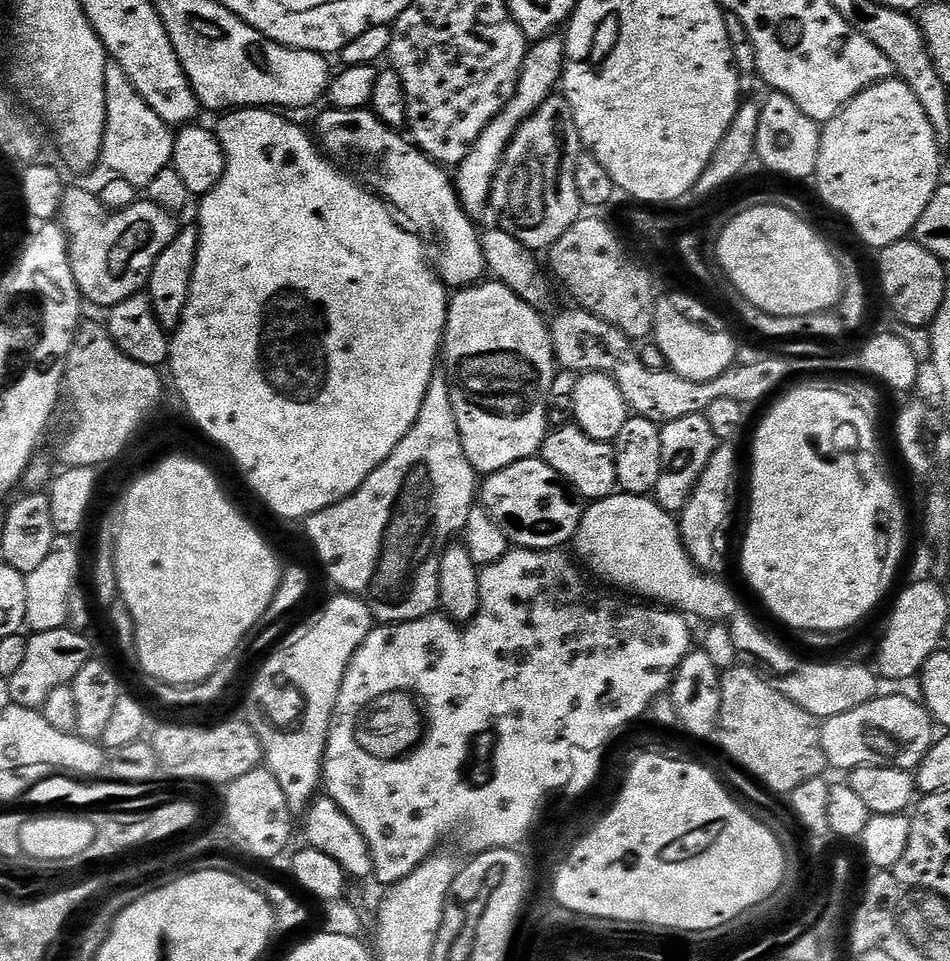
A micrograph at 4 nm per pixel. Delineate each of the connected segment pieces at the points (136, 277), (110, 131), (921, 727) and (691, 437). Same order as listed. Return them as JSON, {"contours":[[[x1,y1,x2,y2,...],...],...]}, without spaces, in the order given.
{"contours":[[[69,187,60,199,59,223,68,236,68,257,74,270,74,282,78,286,81,297,101,310,114,307,118,302,126,302,126,298,137,295,147,285,148,275,158,262,158,254,174,242,178,231,177,217,173,213,162,210,162,206,154,206,147,198,137,199,134,206,121,212,109,212,102,206,99,195,95,191,87,192,84,188]],[[115,62,106,65,106,126,102,138,100,159,112,176,130,182,137,190,146,190,150,182,172,163,174,142,173,129,138,94,134,82,126,78,126,70]],[[878,694,870,702,854,710,846,710,846,714,823,721,820,730,822,750,833,769,841,768,841,773,847,774,862,766,890,766,909,770,920,767,922,758,926,758,934,743,934,721,919,699,884,695]],[[704,414,678,418,678,422,663,425,660,429,660,437,662,438,662,474,658,474,654,499,667,512,679,514,683,512,702,470,706,470,718,441,714,438,714,430,710,430,707,415]]]}

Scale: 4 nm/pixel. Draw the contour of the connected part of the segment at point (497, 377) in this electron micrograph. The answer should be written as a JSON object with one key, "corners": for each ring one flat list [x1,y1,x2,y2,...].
{"corners":[[495,278,489,279,487,282,474,284,471,288,461,288,451,297,448,305,448,321,444,327,442,356,443,359,448,359,446,371,450,381,450,398,454,402,454,418,458,418,458,434,462,434,462,450,466,450,466,458,470,458,470,462,477,473,497,472,514,462,533,459,539,453,541,446,544,444,544,438,550,431,548,400,544,395,547,394,548,387,556,380,558,365,552,349,552,333,546,320,543,320,540,316,543,315,537,309,531,308,526,302,522,302,522,298,518,298,518,294,514,294,514,290,510,290]]}

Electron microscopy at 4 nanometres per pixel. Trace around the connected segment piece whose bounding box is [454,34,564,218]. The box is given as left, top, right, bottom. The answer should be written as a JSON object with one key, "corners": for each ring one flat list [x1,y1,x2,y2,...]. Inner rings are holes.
{"corners":[[553,34,544,37,542,40,535,41,529,47,522,74,518,78,518,86,514,90,514,96,501,112,493,118,490,126,482,130,478,142,472,144,470,154,455,169,454,183,456,194,460,197,460,205,464,207,469,216,476,218,483,208,487,209,490,204,492,194,492,177,500,168,500,163,504,157,504,151,508,149,508,143,514,138,514,134,520,129,520,124,526,118,530,118,546,102,548,97,553,95,552,88,561,83,564,74,564,36]]}

